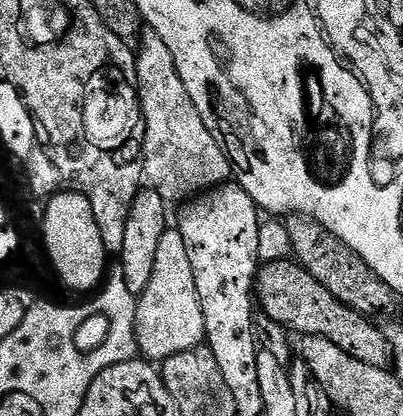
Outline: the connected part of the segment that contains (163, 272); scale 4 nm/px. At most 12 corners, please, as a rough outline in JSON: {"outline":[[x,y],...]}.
{"outline":[[165,229],[137,298],[140,357],[160,364],[205,342],[183,236]]}

